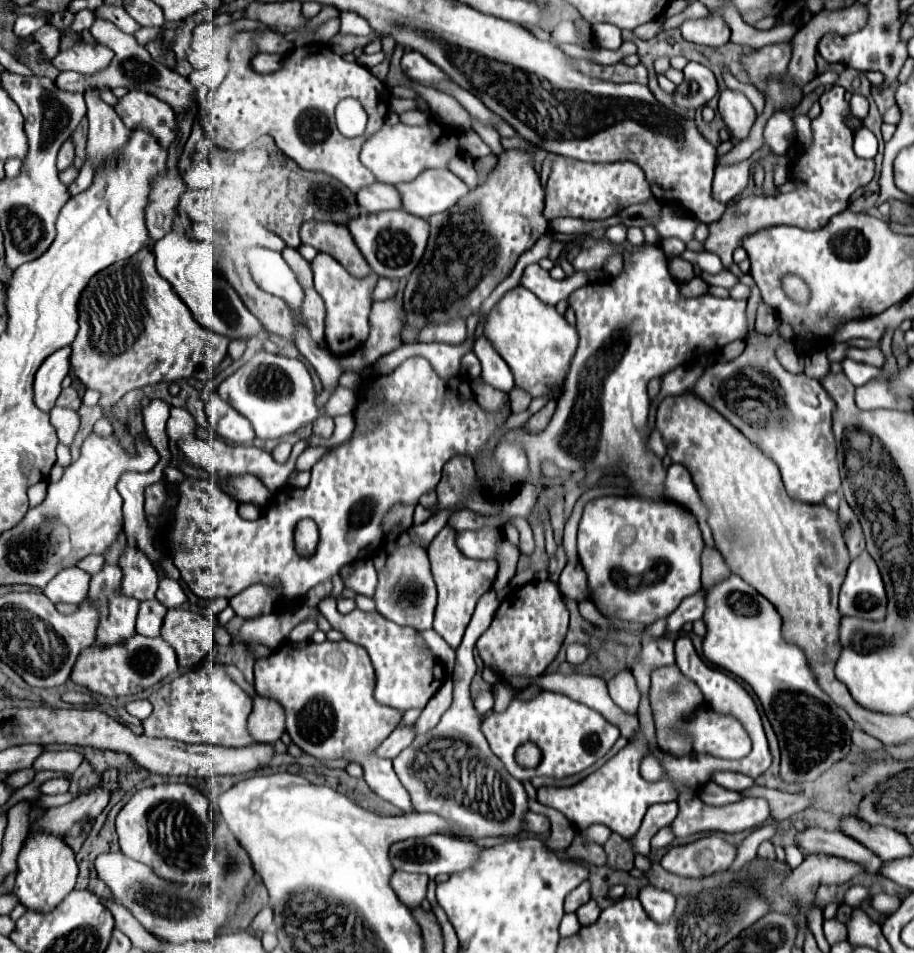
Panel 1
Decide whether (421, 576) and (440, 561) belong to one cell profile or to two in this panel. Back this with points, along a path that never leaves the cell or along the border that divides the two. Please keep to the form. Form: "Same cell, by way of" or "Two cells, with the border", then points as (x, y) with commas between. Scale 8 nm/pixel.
Two cells, with the border (428, 549), (428, 557), (431, 572), (433, 573), (433, 580), (435, 581), (438, 592), (437, 605), (434, 613), (434, 622), (432, 628)

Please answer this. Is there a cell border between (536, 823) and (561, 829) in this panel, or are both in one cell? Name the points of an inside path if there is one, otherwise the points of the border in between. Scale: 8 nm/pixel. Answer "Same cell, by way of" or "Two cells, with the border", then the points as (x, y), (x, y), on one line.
Two cells, with the border (528, 811), (535, 812), (536, 814), (543, 814), (544, 816), (547, 816), (549, 818), (551, 830), (550, 833), (547, 835)

